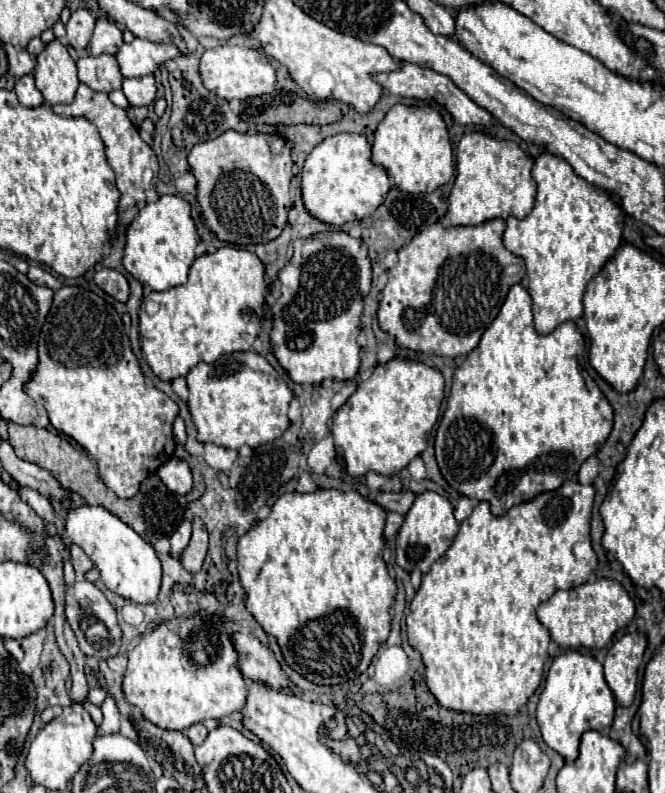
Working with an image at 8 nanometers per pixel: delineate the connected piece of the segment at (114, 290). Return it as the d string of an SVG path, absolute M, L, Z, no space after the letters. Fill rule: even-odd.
M99 267L95 271L95 283L111 297L115 297L117 301L127 301L129 297L129 283L125 279L123 273L109 269L109 267Z

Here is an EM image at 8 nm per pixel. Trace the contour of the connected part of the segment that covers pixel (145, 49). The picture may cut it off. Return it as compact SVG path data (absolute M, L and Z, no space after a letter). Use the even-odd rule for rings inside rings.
M135 37L131 43L125 43L115 55L121 67L123 77L141 77L151 75L159 65L181 55L179 47L173 43L151 43L147 39Z

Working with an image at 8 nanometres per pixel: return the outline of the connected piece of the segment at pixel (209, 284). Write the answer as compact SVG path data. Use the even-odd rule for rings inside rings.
M221 247L215 253L203 253L193 261L185 285L167 291L151 291L145 297L139 309L139 333L145 361L161 381L173 381L179 375L185 377L189 369L195 367L199 361L213 363L225 353L249 351L265 315L265 293L265 265L255 253L237 247ZM149 303L157 303L159 309L155 313L149 313Z

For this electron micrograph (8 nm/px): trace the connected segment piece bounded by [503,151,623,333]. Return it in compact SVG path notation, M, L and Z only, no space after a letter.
M543 151L533 165L537 199L531 213L523 219L507 217L503 235L505 247L527 263L527 291L533 299L535 329L551 333L565 321L583 315L583 293L587 283L603 269L621 245L623 209L619 195L587 183L573 167Z

